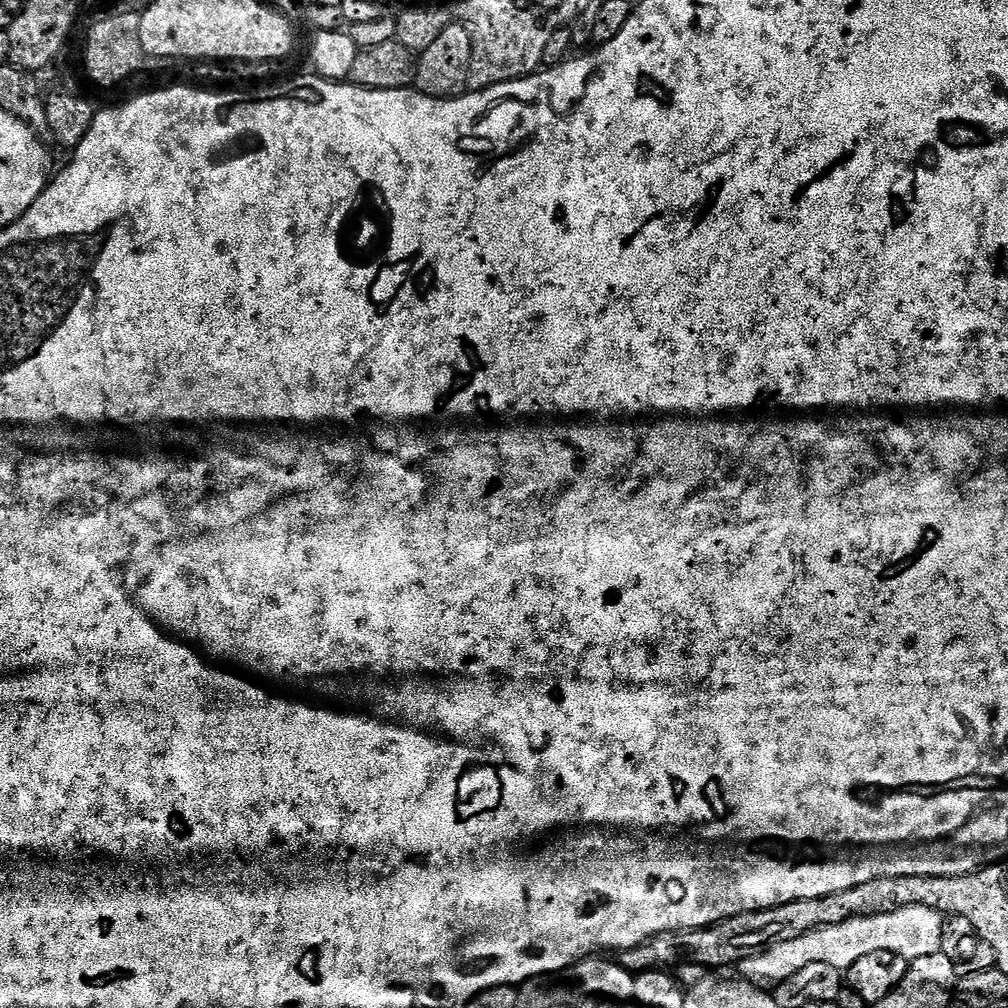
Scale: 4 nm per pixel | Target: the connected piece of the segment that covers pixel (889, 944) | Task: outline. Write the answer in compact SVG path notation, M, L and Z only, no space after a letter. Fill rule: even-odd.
M911 904L905 908L893 908L891 912L879 912L873 916L852 916L849 920L810 930L798 938L790 938L786 942L772 944L762 952L753 952L751 956L740 961L738 972L754 987L772 990L786 978L798 974L798 970L802 970L802 966L810 966L810 962L826 962L835 968L847 970L851 968L854 962L858 962L858 958L870 954L874 950L895 952L909 961L913 961L926 954L940 951L944 922L945 917L941 913L937 912L935 908L928 908L925 904Z

